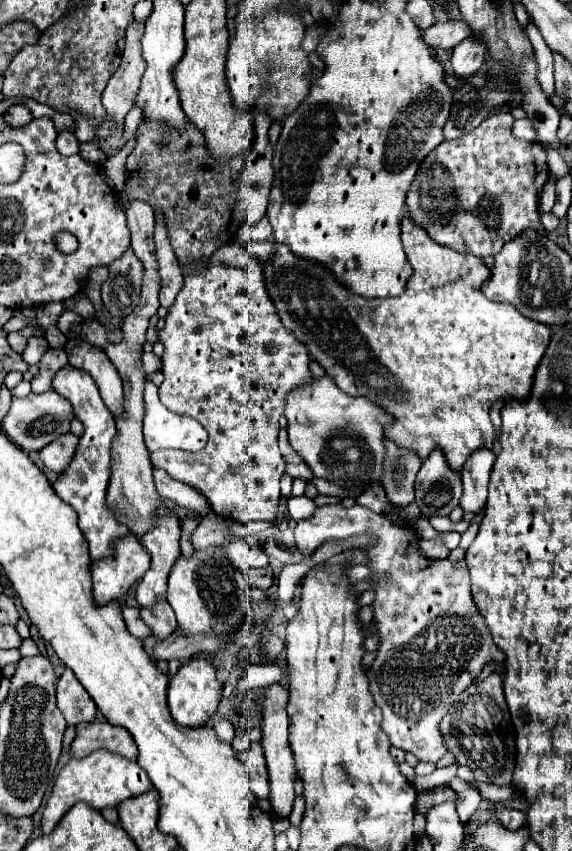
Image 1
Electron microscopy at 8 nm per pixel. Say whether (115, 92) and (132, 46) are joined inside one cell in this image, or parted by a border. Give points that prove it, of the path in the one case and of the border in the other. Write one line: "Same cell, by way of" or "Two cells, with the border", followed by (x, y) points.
Same cell, by way of (124, 92), (132, 66)

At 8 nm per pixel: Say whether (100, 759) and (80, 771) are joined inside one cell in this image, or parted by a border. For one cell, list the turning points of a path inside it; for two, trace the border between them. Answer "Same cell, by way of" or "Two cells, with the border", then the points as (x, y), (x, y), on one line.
Same cell, by way of (95, 769)

